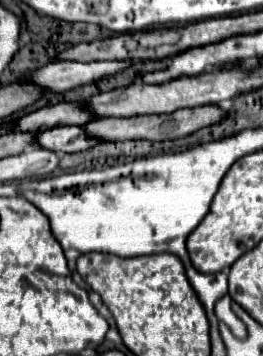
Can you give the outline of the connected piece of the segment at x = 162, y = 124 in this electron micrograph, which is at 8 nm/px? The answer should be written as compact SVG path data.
M206 106L206 108L186 108L186 110L178 110L174 114L160 114L160 116L138 116L138 118L110 118L110 120L92 120L88 124L84 124L84 132L90 138L96 140L106 140L106 142L118 142L118 140L174 140L174 138L182 138L188 136L204 126L212 126L216 122L220 122L226 116L224 110L214 108L214 106Z

